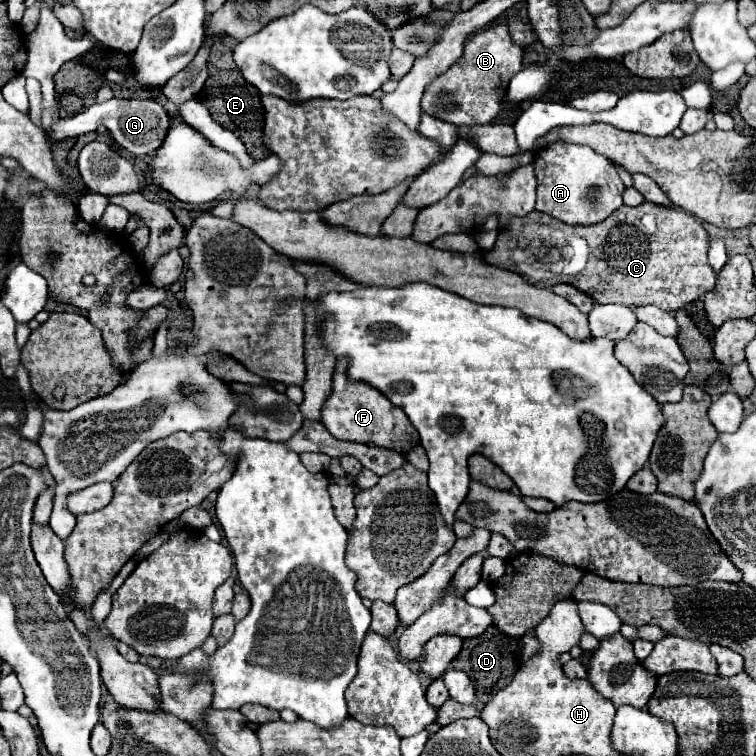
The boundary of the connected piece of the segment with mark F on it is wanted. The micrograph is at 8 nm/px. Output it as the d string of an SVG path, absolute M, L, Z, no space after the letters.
M340 358L336 364L332 392L322 406L320 422L338 440L374 444L402 454L420 444L416 428L398 406L394 406L384 394L380 394L374 386L368 386L366 382L348 382L348 358Z

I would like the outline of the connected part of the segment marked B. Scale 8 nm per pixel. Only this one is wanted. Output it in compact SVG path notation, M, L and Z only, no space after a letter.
M506 24L484 28L466 42L464 56L426 86L422 110L456 126L492 122L500 112L500 102L506 94L508 82L522 68L522 54L524 50L512 42Z

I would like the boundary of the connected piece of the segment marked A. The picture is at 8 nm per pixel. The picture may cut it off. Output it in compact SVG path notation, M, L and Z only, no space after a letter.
M564 142L550 144L536 152L534 166L538 178L536 210L550 214L564 224L598 224L622 206L624 184L616 166L586 146Z

